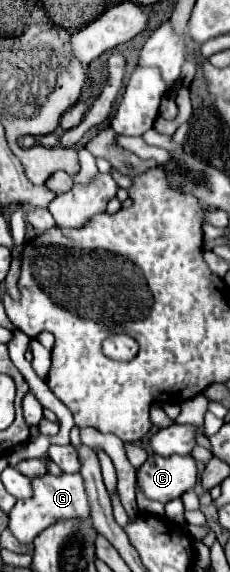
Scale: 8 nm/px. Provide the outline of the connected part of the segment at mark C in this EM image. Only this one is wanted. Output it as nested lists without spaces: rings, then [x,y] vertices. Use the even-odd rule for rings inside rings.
[[[151,454],[137,470],[137,484],[141,486],[143,494],[163,504],[173,498],[181,498],[185,492],[193,490],[197,482],[199,470],[191,454],[167,458]]]

